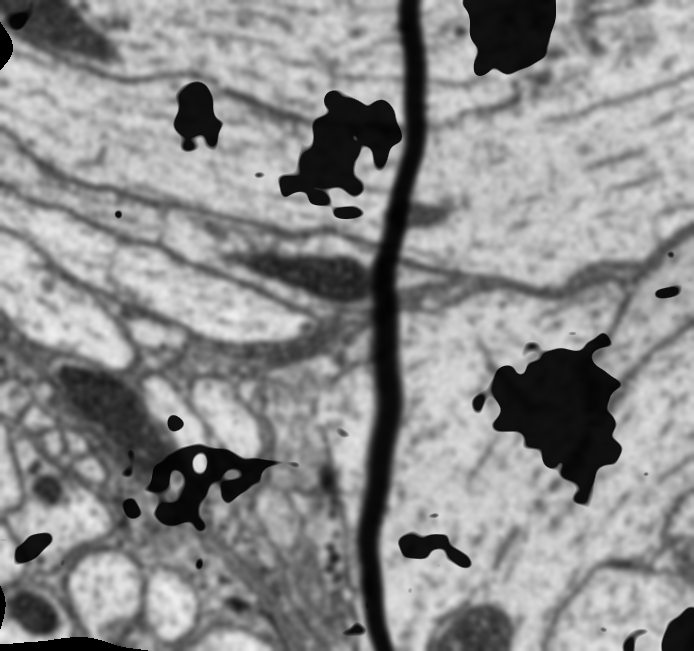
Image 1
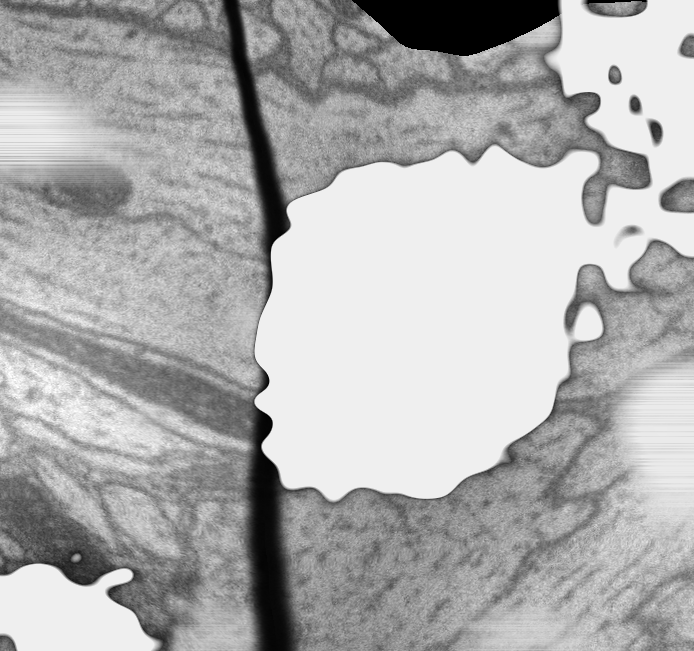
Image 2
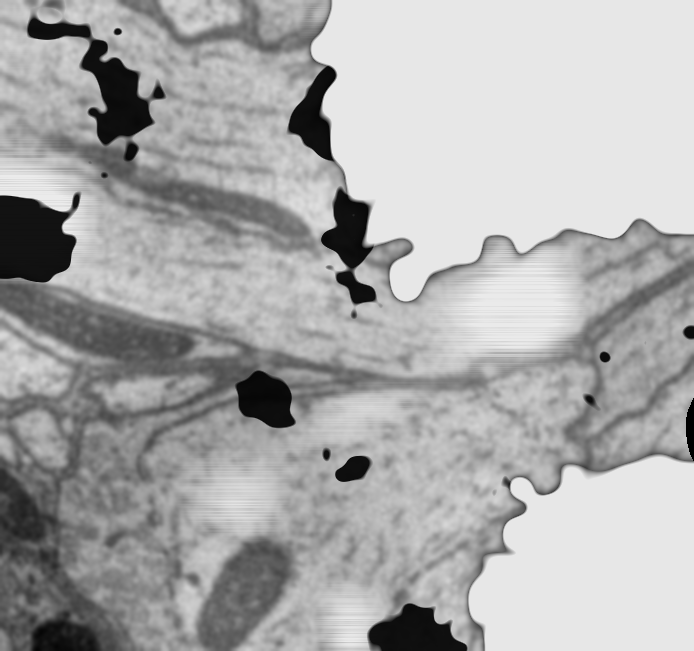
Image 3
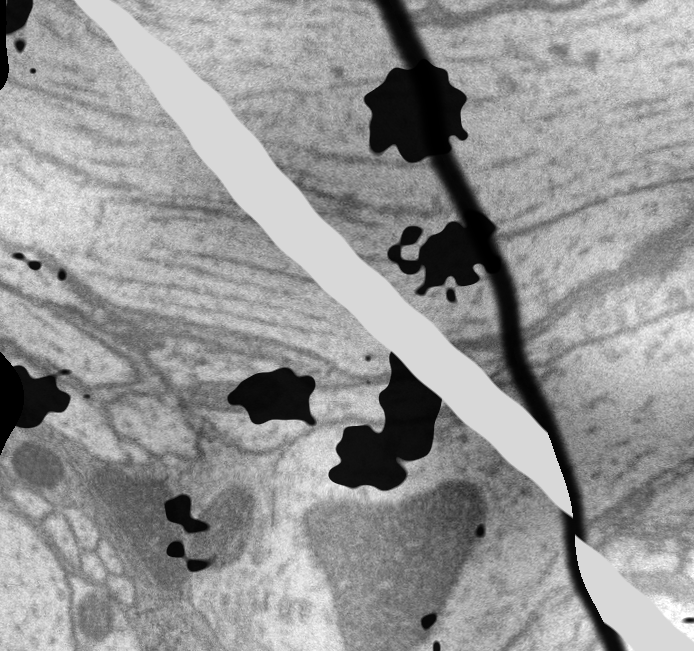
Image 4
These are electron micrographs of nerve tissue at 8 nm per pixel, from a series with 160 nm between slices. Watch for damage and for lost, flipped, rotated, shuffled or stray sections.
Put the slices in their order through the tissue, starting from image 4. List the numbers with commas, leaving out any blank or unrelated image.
4, 3, 2, 1

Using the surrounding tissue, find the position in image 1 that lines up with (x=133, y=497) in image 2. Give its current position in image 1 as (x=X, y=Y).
(x=208, y=375)

